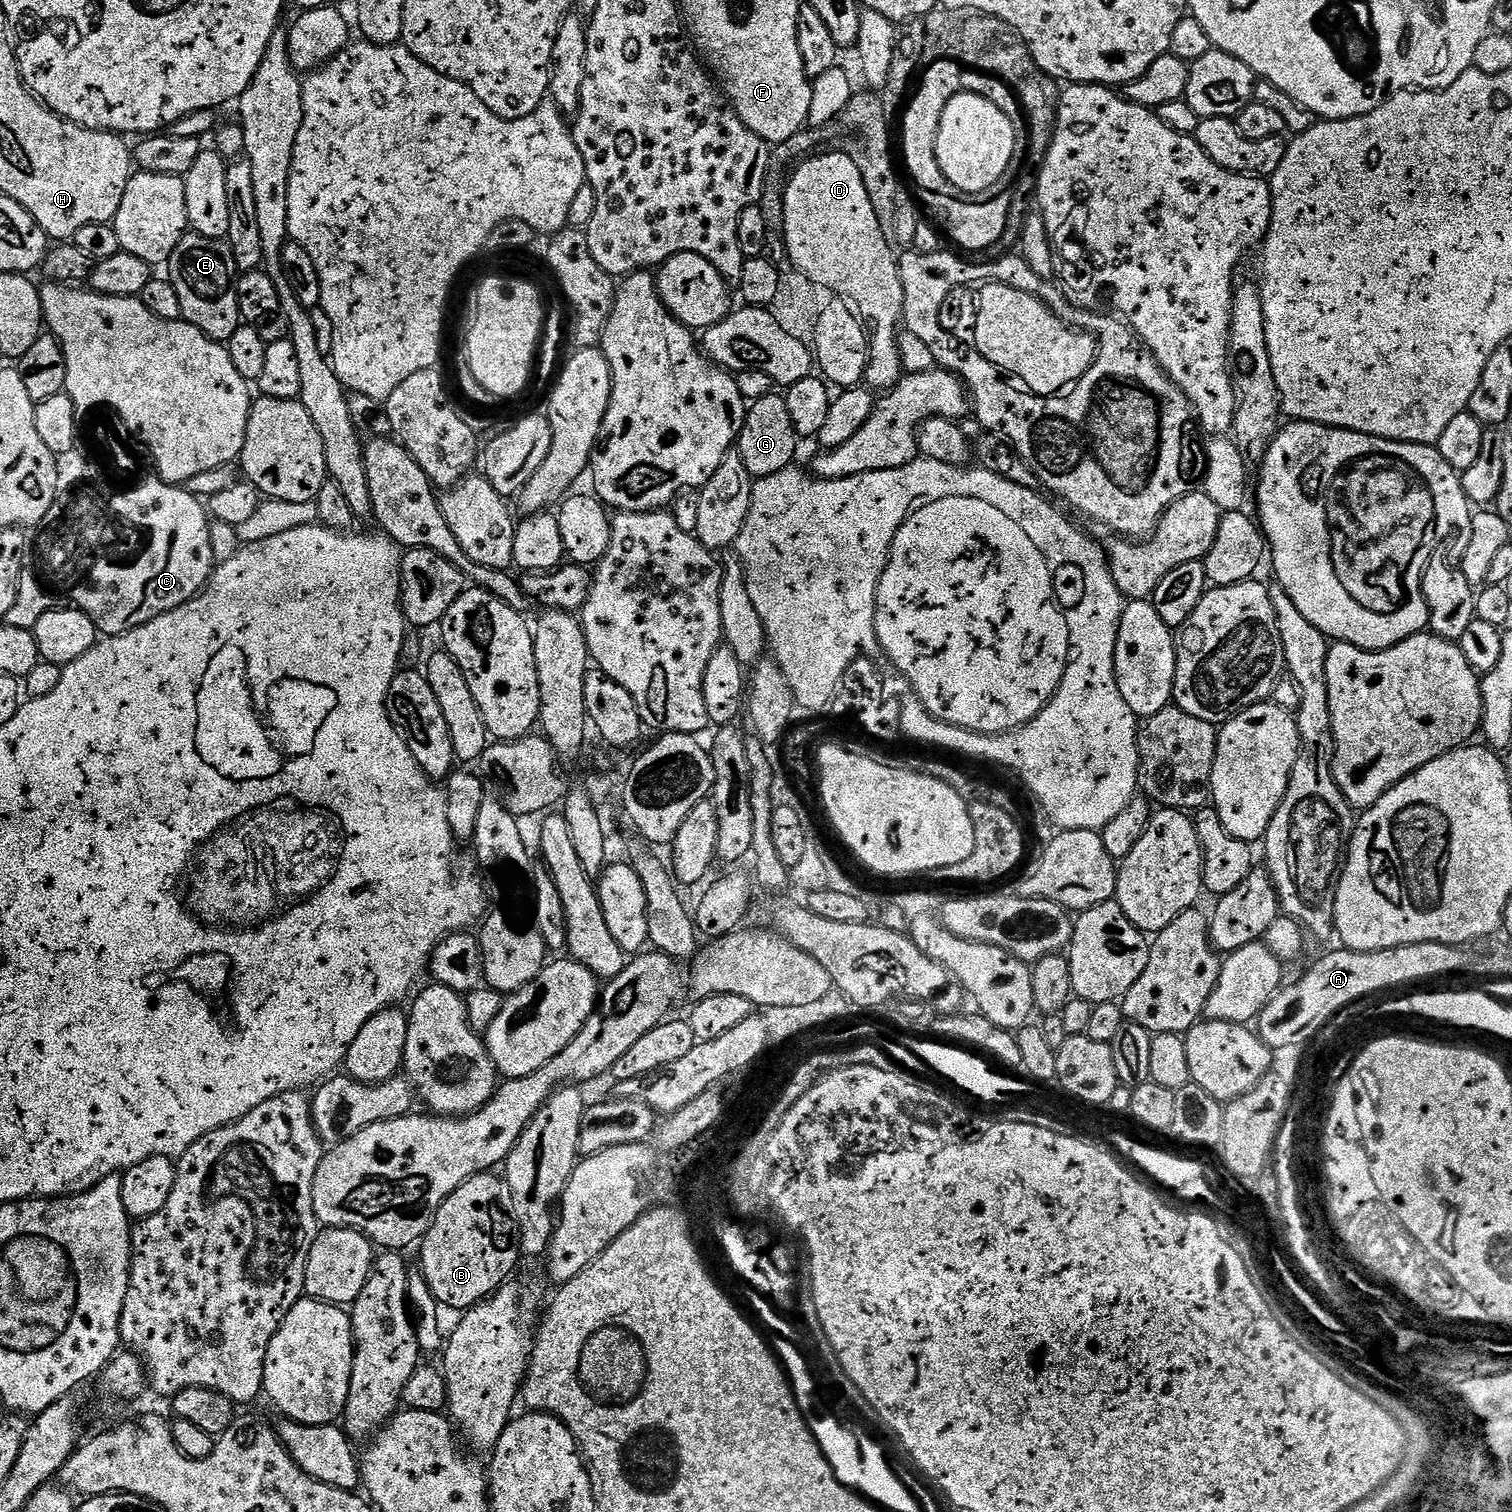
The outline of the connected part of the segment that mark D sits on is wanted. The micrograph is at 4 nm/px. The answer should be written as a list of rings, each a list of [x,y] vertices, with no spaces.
[[[835,151],[828,152],[825,156],[816,154],[805,159],[789,175],[784,185],[782,235],[786,256],[790,264],[792,260],[791,267],[795,271],[810,278],[811,282],[826,286],[833,291],[836,298],[848,301],[867,321],[870,325],[870,335],[868,365],[864,371],[863,383],[872,390],[877,390],[876,388],[890,390],[900,383],[902,375],[897,341],[898,329],[901,327],[904,314],[900,265],[894,252],[892,256],[893,245],[888,244],[886,238],[882,236],[882,229],[878,226],[878,214],[874,214],[874,202],[870,202],[870,194],[866,194],[866,182],[862,182],[858,166],[854,166],[854,162],[844,151]]]

